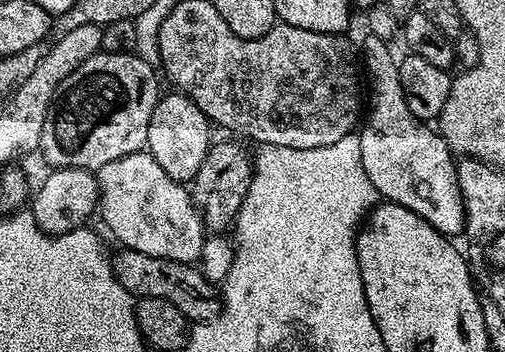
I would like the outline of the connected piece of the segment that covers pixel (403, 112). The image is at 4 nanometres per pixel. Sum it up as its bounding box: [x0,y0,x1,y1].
[358,33,465,237]

